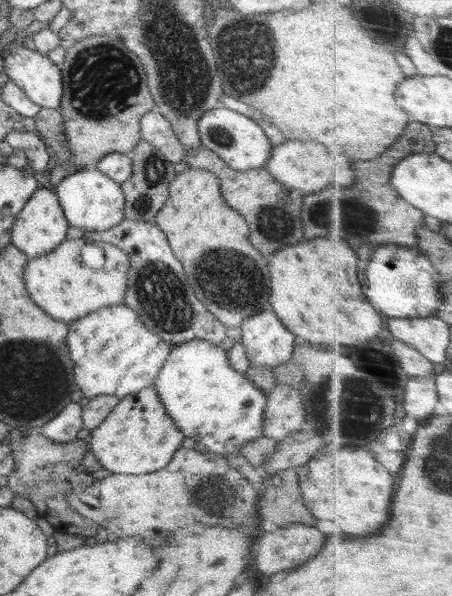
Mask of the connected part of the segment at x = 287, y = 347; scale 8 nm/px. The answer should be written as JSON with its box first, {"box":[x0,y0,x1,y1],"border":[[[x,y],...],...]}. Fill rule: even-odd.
{"box":[240,308,297,369],"border":[[[270,308],[250,315],[240,328],[241,343],[252,367],[273,369],[290,360],[297,337]]]}

